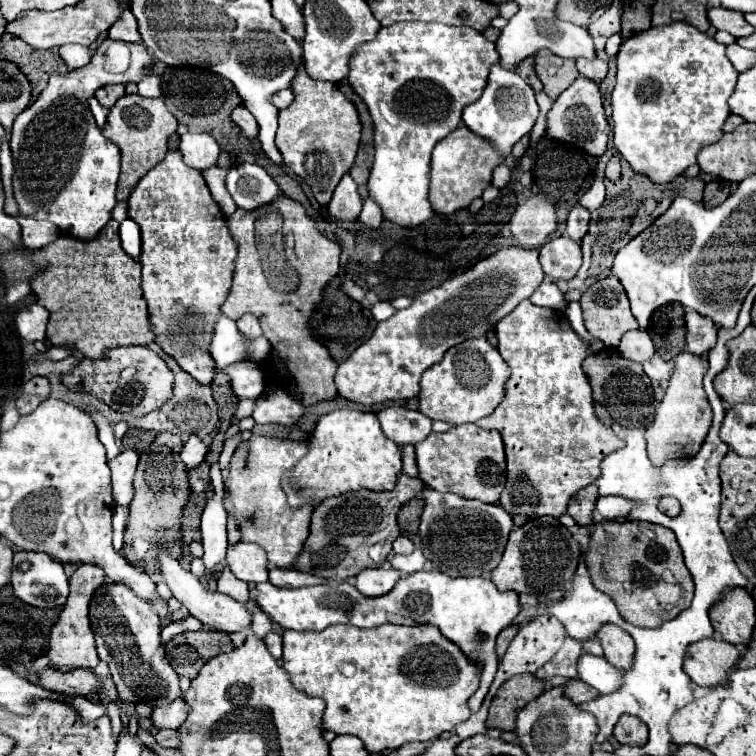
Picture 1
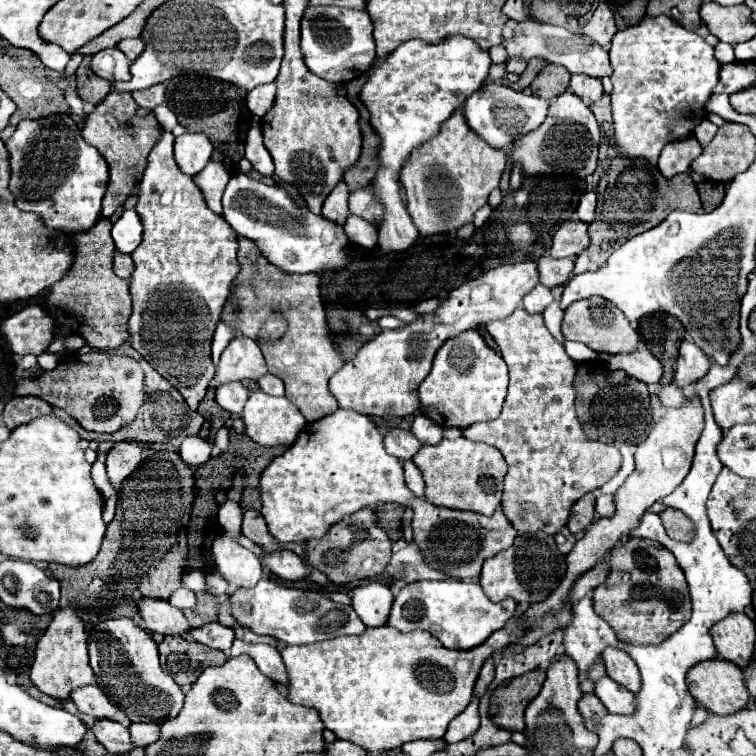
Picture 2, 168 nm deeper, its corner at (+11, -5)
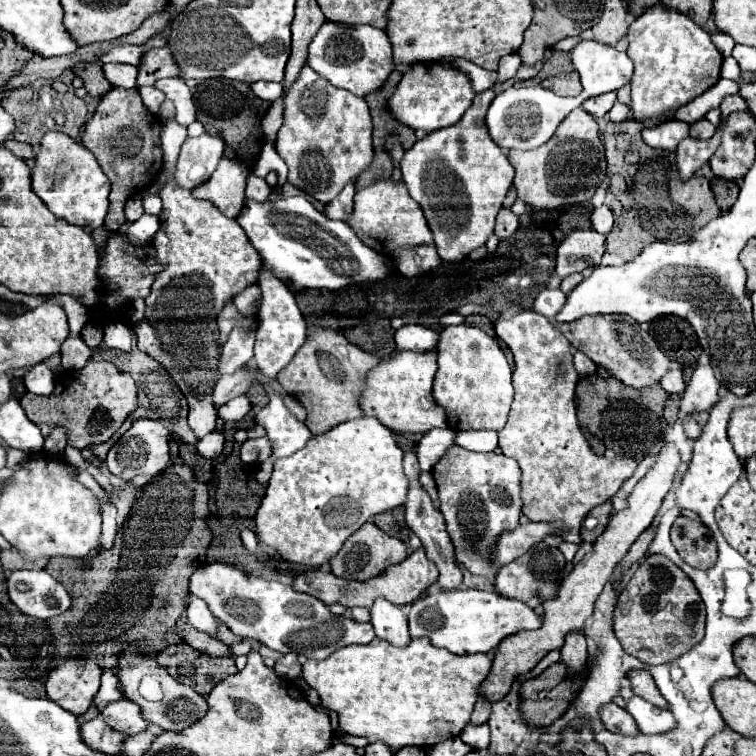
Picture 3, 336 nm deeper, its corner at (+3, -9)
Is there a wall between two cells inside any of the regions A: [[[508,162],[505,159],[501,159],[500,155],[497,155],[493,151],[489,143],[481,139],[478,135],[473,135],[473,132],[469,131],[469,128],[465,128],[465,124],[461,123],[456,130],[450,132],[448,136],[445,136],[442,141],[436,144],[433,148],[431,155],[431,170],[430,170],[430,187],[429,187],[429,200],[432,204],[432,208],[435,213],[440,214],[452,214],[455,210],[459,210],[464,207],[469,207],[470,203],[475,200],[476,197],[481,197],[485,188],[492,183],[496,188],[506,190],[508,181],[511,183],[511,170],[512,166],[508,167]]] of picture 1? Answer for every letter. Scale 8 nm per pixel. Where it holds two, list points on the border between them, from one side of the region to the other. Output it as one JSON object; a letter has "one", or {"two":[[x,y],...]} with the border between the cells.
{"A":{"two":[[506,162],[502,162],[493,169],[491,182]]}}

